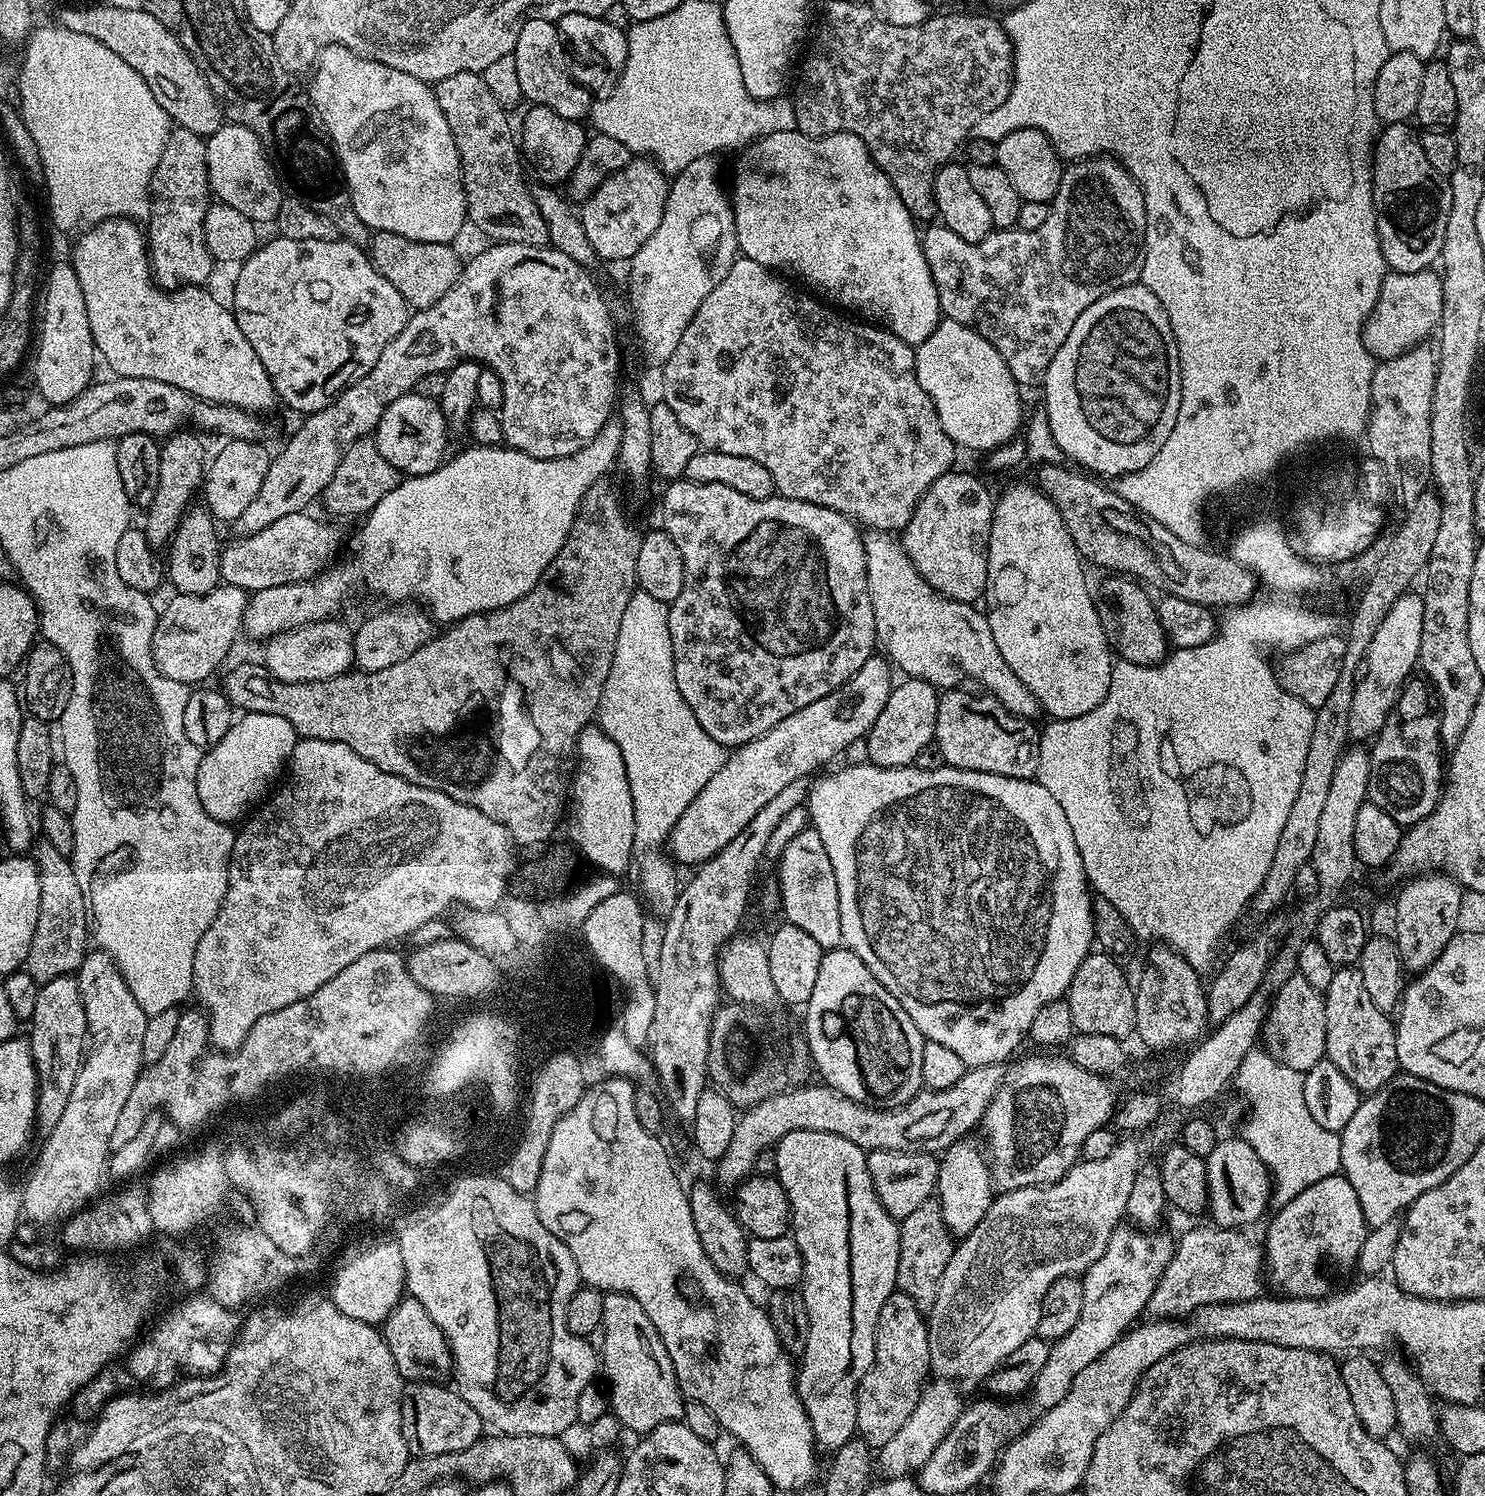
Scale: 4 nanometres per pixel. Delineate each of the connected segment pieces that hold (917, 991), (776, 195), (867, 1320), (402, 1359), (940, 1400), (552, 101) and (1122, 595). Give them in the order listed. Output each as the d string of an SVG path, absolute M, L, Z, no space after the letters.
M861 762L861 764L852 764L849 768L844 768L841 772L836 772L833 776L821 775L820 781L811 785L811 791L808 793L806 801L806 811L811 827L816 829L818 838L822 838L822 846L826 846L826 854L830 854L830 866L834 866L834 879L838 882L838 914L842 914L842 934L844 935L844 944L874 974L874 978L895 1000L910 1014L914 1026L923 1034L925 1040L933 1040L942 1046L947 1046L949 1050L954 1050L958 1058L968 1068L981 1068L987 1064L1004 1064L1007 1056L1016 1048L1016 1043L1020 1039L1025 1039L1030 1030L1030 1022L1034 1022L1038 1010L1050 1002L1061 999L1067 993L1070 982L1078 970L1078 966L1088 956L1094 948L1094 922L1092 921L1092 901L1093 893L1090 891L1088 875L1082 866L1082 854L1078 854L1078 842L1074 842L1074 830L1070 830L1070 822L1066 819L1066 814L1062 811L1062 806L1058 806L1057 800L1050 795L1050 790L1042 786L1040 781L1033 778L1031 780L1019 780L1018 778L1006 778L998 774L986 774L985 772L971 772L965 768L943 767L938 770L918 770L915 766L906 768L879 768L876 764Z
M798 131L779 132L764 136L761 140L752 141L739 153L739 156L740 161L736 164L736 173L732 176L732 184L730 183L730 199L738 246L743 255L749 256L754 262L771 268L777 273L793 272L794 275L801 276L809 284L807 287L813 293L823 297L825 301L837 300L841 304L839 305L841 309L849 308L849 310L844 310L852 314L859 314L865 321L875 322L887 328L902 342L915 346L926 342L926 338L934 334L934 330L940 325L942 313L938 302L938 290L934 286L934 278L926 262L917 221L913 220L912 215L906 210L902 198L898 198L898 190L894 190L890 178L886 178L886 174L872 161L872 156L868 153L868 147L864 145L862 138L858 138L853 132L835 132L829 136L807 136Z
M798 1130L786 1134L775 1144L776 1171L790 1206L790 1235L802 1254L804 1278L802 1291L806 1314L810 1314L810 1334L806 1338L803 1356L798 1360L796 1389L810 1418L816 1447L831 1454L856 1435L858 1422L858 1386L874 1362L878 1310L886 1298L897 1291L898 1246L900 1225L885 1210L872 1188L868 1157L864 1149L838 1138L838 1134L822 1134L814 1130Z
M405 1295L390 1310L382 1325L382 1335L390 1354L394 1354L394 1366L398 1366L400 1375L408 1382L440 1382L451 1373L452 1352L444 1332L438 1330L434 1318L426 1314L426 1306L414 1297Z
M936 1378L925 1383L918 1406L914 1406L914 1414L910 1414L910 1418L906 1418L906 1423L898 1430L898 1434L894 1434L894 1438L890 1438L890 1442L886 1442L878 1450L878 1468L879 1471L880 1468L884 1471L885 1477L911 1477L919 1473L930 1454L934 1454L934 1450L938 1448L938 1442L942 1442L946 1434L950 1434L954 1422L958 1422L960 1413L964 1411L966 1400L960 1397L960 1392L961 1389L951 1380Z
M534 18L525 22L512 55L518 68L519 85L525 101L546 106L554 110L554 114L562 114L562 118L567 120L583 121L591 113L593 93L588 93L572 77L572 72L568 69L569 53L566 51L565 41L553 21Z
M1108 576L1098 588L1098 599L1096 609L1099 621L1102 622L1103 632L1106 634L1107 642L1113 653L1125 663L1134 665L1156 665L1167 659L1170 642L1162 630L1160 619L1157 616L1155 601L1148 596L1149 591L1137 581L1125 576Z

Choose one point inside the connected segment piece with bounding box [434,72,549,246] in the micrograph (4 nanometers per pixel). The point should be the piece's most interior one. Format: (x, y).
(500, 202)

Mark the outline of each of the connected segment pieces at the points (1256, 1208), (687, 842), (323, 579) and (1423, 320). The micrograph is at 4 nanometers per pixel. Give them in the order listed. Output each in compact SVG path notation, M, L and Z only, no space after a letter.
M1242 1138L1236 1140L1217 1139L1214 1150L1206 1157L1206 1178L1208 1179L1207 1215L1212 1215L1211 1223L1218 1228L1243 1229L1243 1224L1252 1224L1272 1200L1272 1177L1268 1168L1254 1154L1254 1146Z
M873 654L842 687L826 694L826 698L818 698L818 702L810 702L810 706L802 706L802 710L790 714L790 718L782 718L782 722L778 722L778 726L774 726L774 730L770 730L765 736L754 738L735 749L722 766L722 770L718 770L718 774L714 774L714 778L710 778L710 782L702 786L702 794L698 794L698 798L694 798L694 802L686 806L686 814L678 818L674 830L666 841L671 859L680 866L701 865L722 851L732 838L741 834L742 830L746 829L746 824L754 818L754 814L757 814L774 794L781 793L794 779L811 777L811 772L819 773L821 771L819 768L823 764L830 763L839 752L846 751L855 740L863 741L874 726L874 722L878 722L878 714L882 714L886 698L890 698L894 687L891 671L893 672L893 669L883 655Z
M613 418L606 422L606 426L602 430L598 430L598 434L586 447L569 456L554 458L553 460L543 460L542 458L534 458L530 454L522 454L518 450L507 446L497 446L494 448L471 446L472 448L466 449L465 452L458 453L453 460L452 457L445 459L440 468L430 474L425 476L409 476L401 479L400 485L394 490L390 490L390 494L386 494L386 498L382 498L382 502L378 502L378 506L374 506L372 511L363 517L361 524L364 525L353 534L352 541L349 544L347 541L346 548L349 548L349 552L346 560L342 561L343 559L341 559L339 562L333 563L310 580L294 582L286 586L270 586L270 590L251 593L248 598L248 605L244 611L243 631L245 633L249 632L254 639L260 640L259 642L264 642L276 636L279 632L291 632L293 628L301 628L303 624L313 624L315 620L327 620L330 614L339 613L336 611L343 606L344 600L350 599L355 592L360 592L363 588L368 592L373 592L376 596L381 596L384 600L388 600L384 602L419 602L421 605L428 604L429 609L427 608L427 611L430 613L431 619L440 626L451 626L458 620L465 620L469 614L494 612L498 608L505 608L507 604L518 602L518 598L530 594L530 590L534 590L537 582L544 579L546 566L550 566L550 562L556 557L558 550L562 550L562 546L574 526L576 515L580 513L580 503L586 494L586 490L595 480L603 480L609 475L608 471L614 468L616 464L616 455L620 449L621 442L622 426L619 419Z
M1389 271L1380 287L1380 297L1364 323L1364 345L1377 361L1393 360L1404 352L1423 345L1428 335L1440 327L1442 318L1441 273Z

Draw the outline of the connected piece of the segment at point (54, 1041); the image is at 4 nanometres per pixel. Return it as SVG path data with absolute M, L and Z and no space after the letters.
M75 975L54 978L40 985L38 1002L34 1005L34 1014L30 1021L32 1036L30 1047L32 1061L36 1064L36 1128L47 1134L58 1126L58 1118L62 1118L62 1110L66 1110L66 1101L70 1098L70 1090L74 1088L74 1078L78 1078L78 1070L82 1057L86 1052L88 1023L86 1010L82 1006L82 994Z

